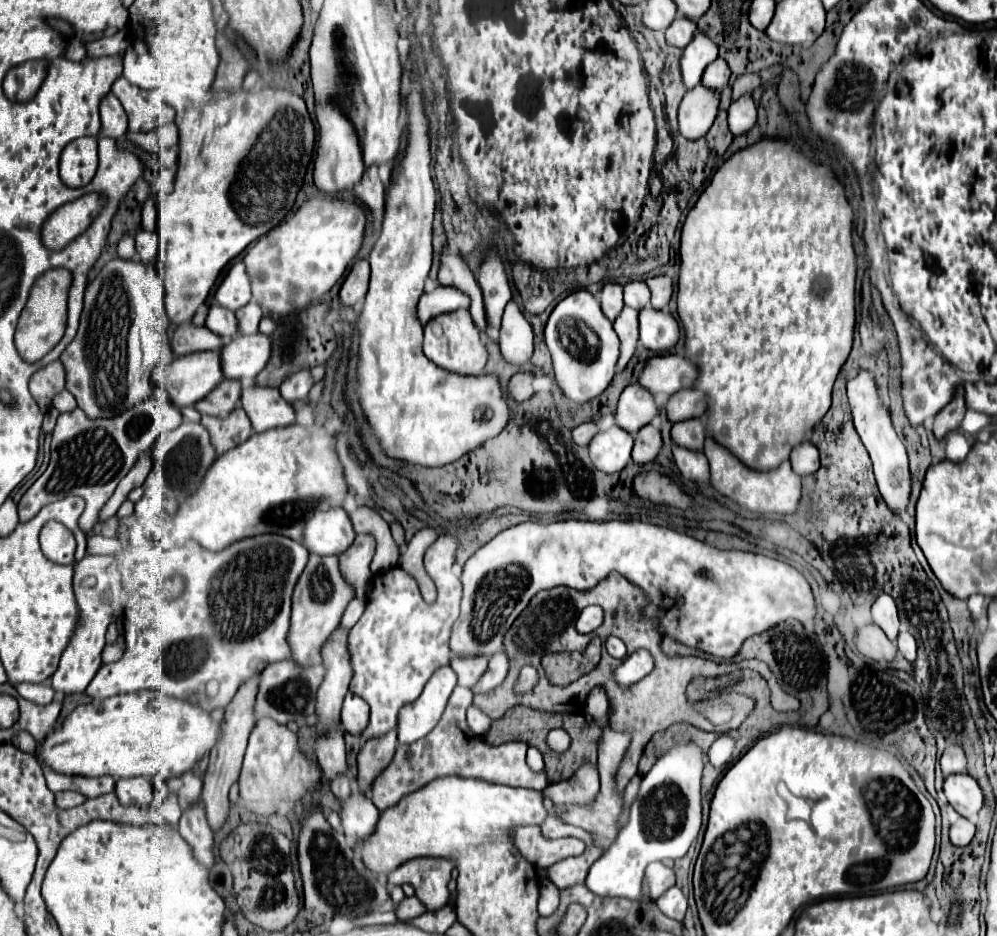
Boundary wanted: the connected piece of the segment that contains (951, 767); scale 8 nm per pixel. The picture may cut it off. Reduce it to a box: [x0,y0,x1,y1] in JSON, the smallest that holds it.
[940,745,966,777]

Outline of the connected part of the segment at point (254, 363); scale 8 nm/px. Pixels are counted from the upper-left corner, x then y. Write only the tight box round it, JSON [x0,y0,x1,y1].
[222,335,272,381]

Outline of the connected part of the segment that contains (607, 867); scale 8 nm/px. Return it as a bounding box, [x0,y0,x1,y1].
[586,741,702,901]

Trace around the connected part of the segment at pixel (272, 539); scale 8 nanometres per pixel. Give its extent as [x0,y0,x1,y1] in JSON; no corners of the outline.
[86,521,308,711]

